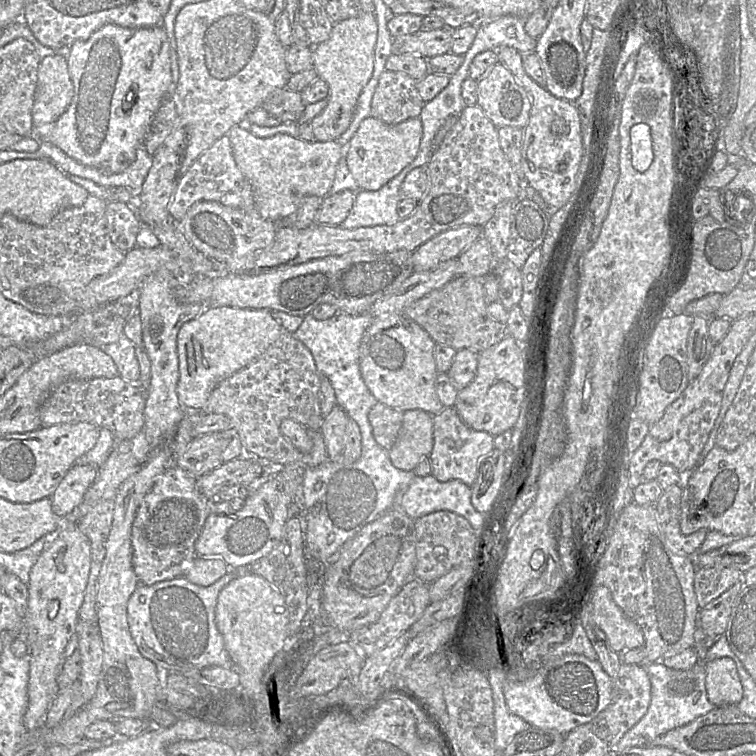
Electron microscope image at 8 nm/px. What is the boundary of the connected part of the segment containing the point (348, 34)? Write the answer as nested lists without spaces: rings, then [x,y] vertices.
[[[365,13],[335,23],[329,39],[312,47],[313,67],[329,87],[327,106],[309,122],[317,141],[336,140],[348,129],[358,97],[373,74],[377,34],[375,14]]]

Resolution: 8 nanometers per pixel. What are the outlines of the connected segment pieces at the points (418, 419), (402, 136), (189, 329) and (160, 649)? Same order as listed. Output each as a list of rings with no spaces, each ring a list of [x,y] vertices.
[[[423,410],[405,411],[389,458],[395,468],[413,471],[422,459],[429,458],[433,445],[433,416]]]
[[[372,116],[365,118],[345,149],[346,163],[360,190],[379,190],[397,176],[417,157],[422,137],[419,116],[395,125],[388,125]]]
[[[206,307],[197,318],[185,323],[177,338],[177,395],[185,410],[200,411],[221,381],[258,359],[283,331],[268,309]]]
[[[248,567],[230,568],[228,572],[208,587],[201,587],[184,577],[162,581],[151,586],[139,585],[127,606],[128,626],[140,654],[153,662],[162,673],[184,674],[211,666],[233,668],[224,640],[215,622],[215,609],[220,591],[232,580],[249,572]]]

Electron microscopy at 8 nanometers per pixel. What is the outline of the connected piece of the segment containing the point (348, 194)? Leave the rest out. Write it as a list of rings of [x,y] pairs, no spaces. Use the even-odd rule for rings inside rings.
[[[343,190],[324,197],[314,223],[340,226],[354,205],[356,193],[351,190]]]

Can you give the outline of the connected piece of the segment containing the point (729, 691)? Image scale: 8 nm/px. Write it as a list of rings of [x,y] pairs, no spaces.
[[[729,657],[705,663],[705,687],[709,701],[715,706],[736,705],[743,688],[734,661]]]

